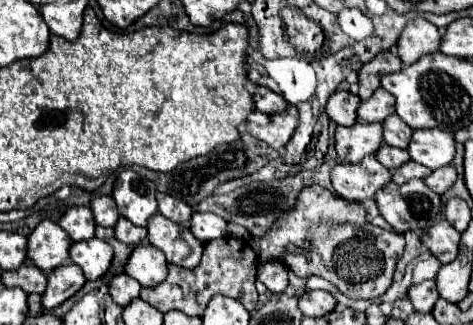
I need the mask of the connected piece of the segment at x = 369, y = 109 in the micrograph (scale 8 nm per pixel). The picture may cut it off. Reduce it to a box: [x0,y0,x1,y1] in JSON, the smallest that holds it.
[357,88,395,122]

